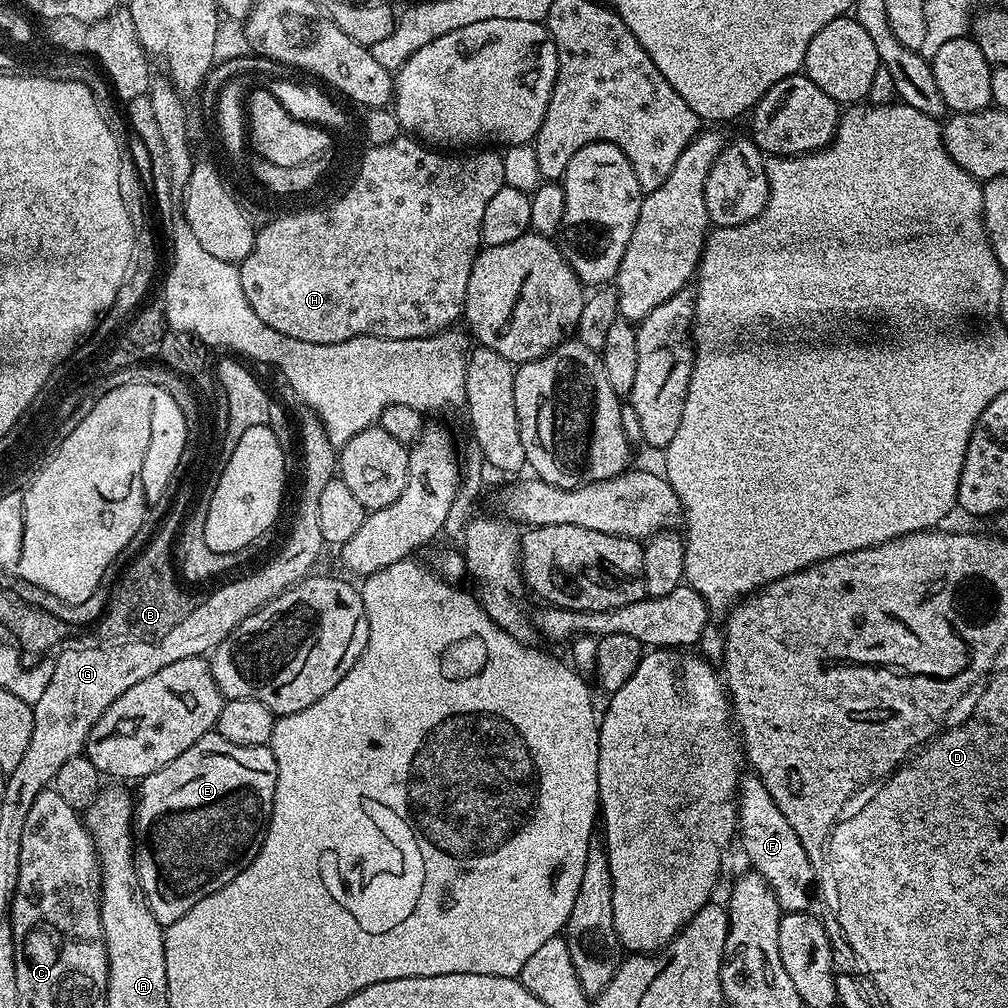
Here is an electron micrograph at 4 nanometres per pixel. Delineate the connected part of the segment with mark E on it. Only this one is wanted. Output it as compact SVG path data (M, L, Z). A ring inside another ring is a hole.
M215 730L208 732L202 738L198 738L198 742L194 742L194 746L190 746L190 750L182 750L182 754L178 754L178 758L174 758L174 762L162 766L162 770L158 770L147 776L145 780L139 781L140 796L138 792L138 799L134 804L134 824L139 835L140 832L144 835L144 841L141 844L139 841L134 852L136 877L140 882L140 889L144 892L144 901L150 906L150 910L158 923L167 926L178 922L178 918L182 918L182 914L186 914L186 910L190 910L190 906L202 902L202 898L214 894L214 890L222 890L222 886L226 886L226 882L230 882L241 870L250 866L250 862L262 846L265 832L268 831L268 819L272 816L272 807L274 806L274 786L277 782L278 762L274 762L271 747L234 746L234 742L226 742Z

